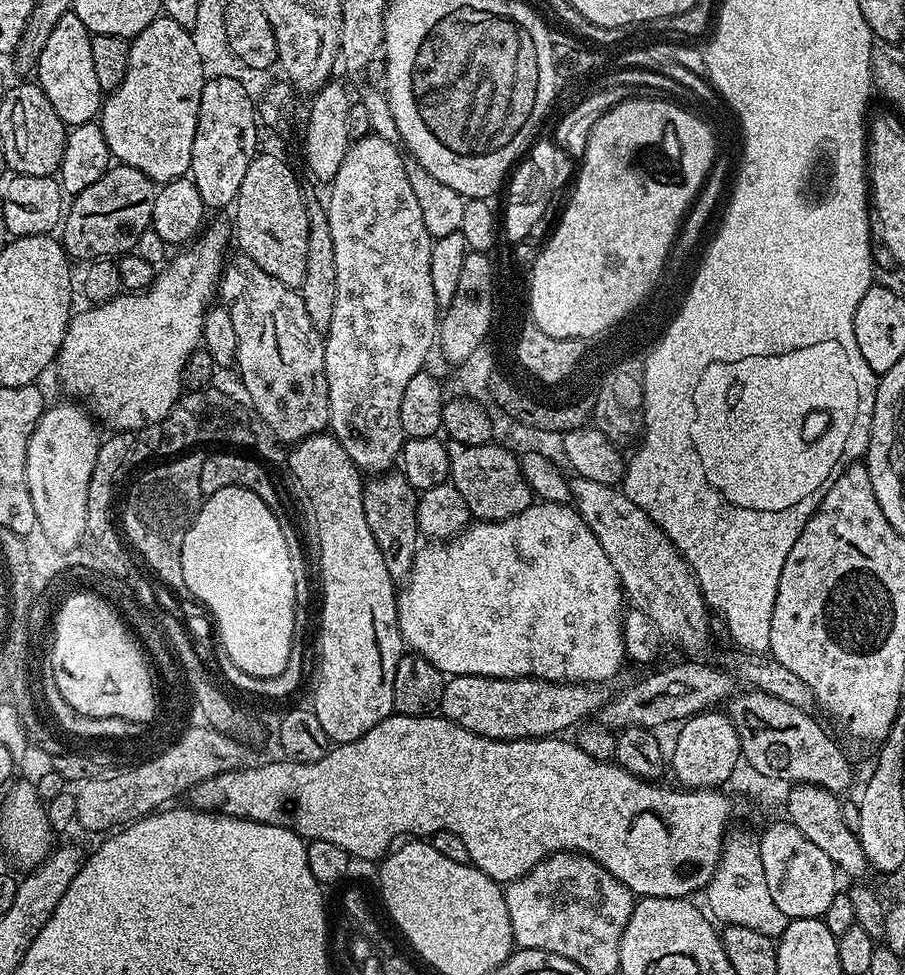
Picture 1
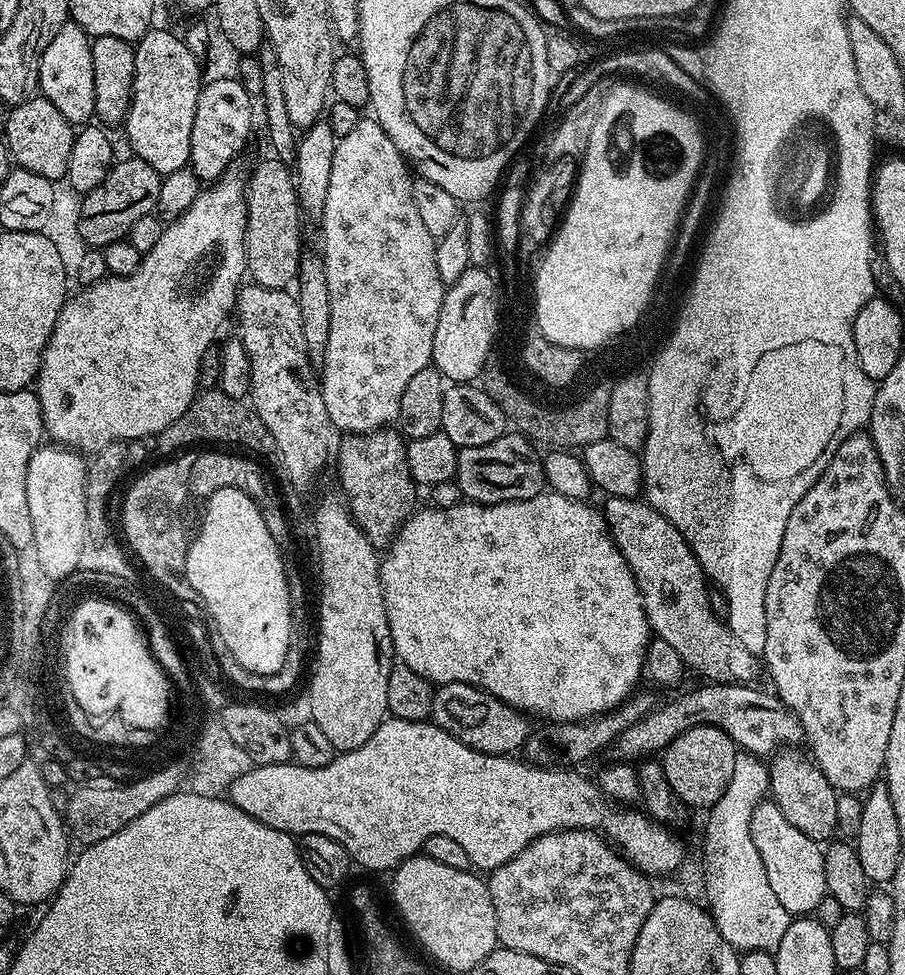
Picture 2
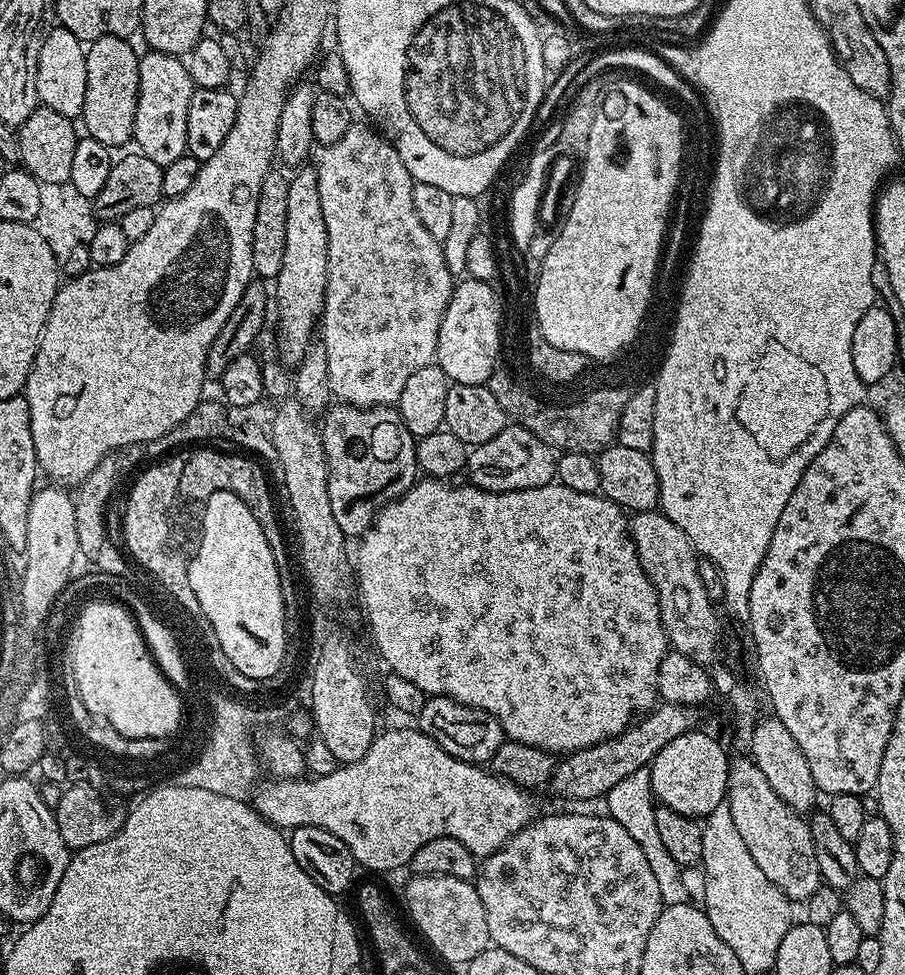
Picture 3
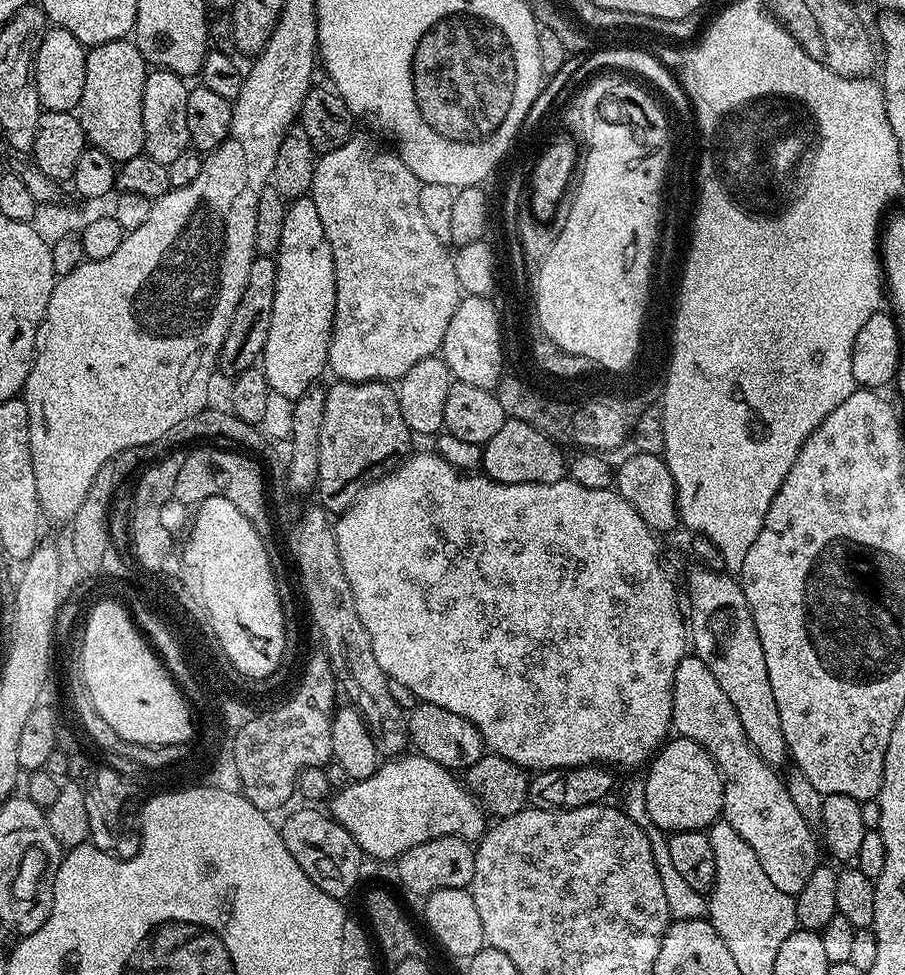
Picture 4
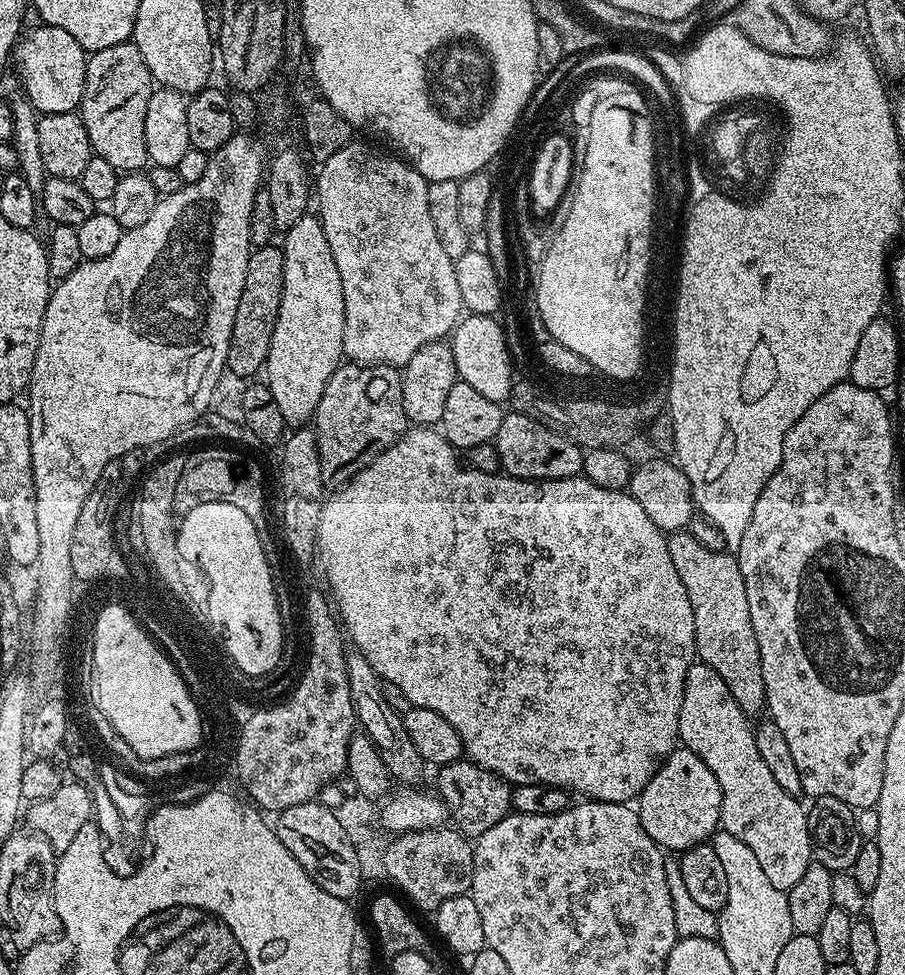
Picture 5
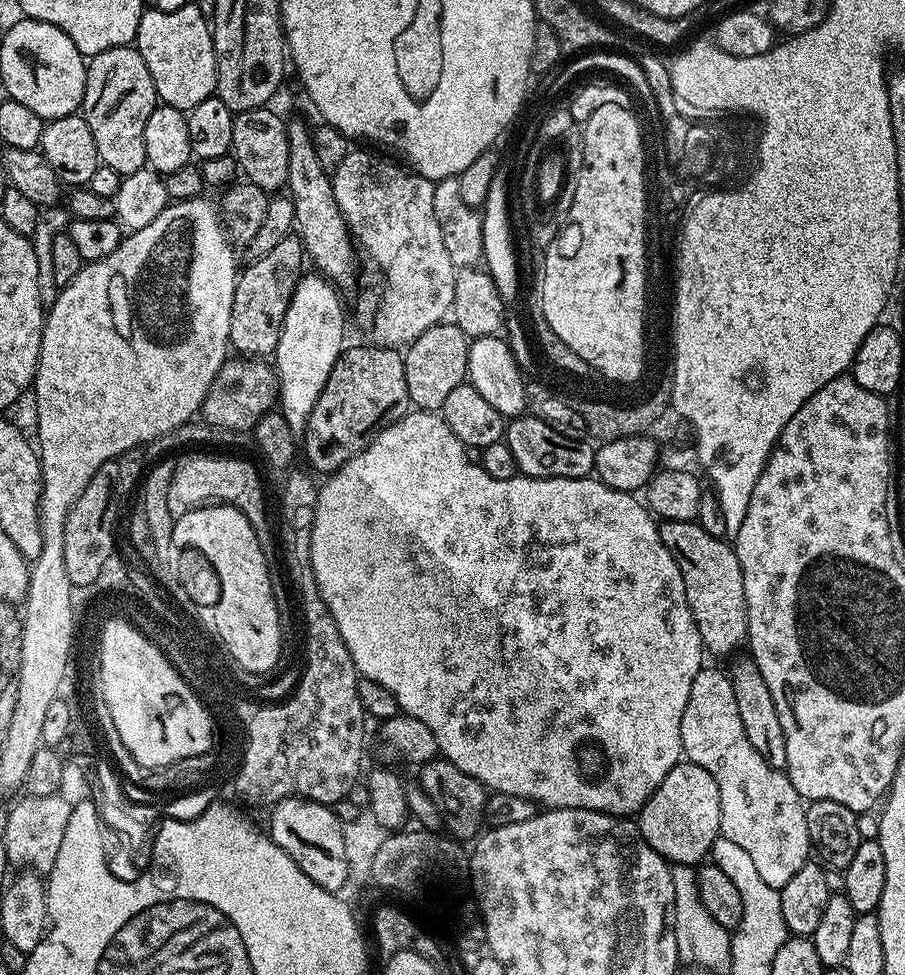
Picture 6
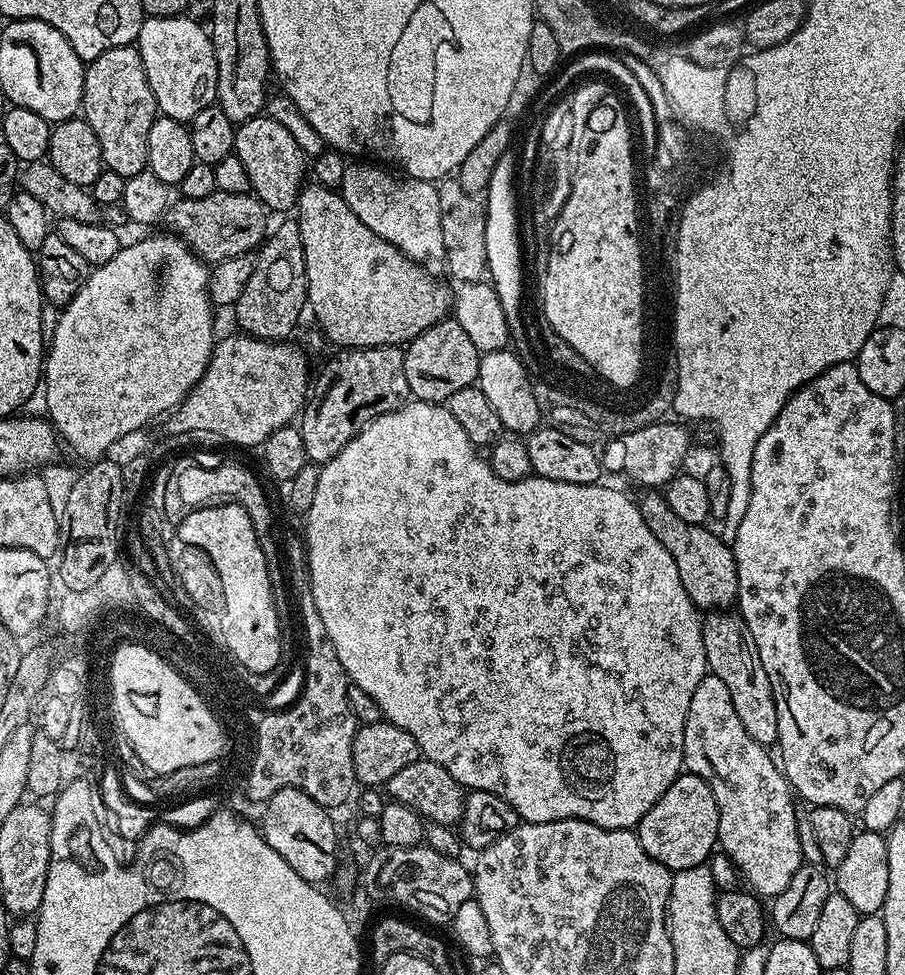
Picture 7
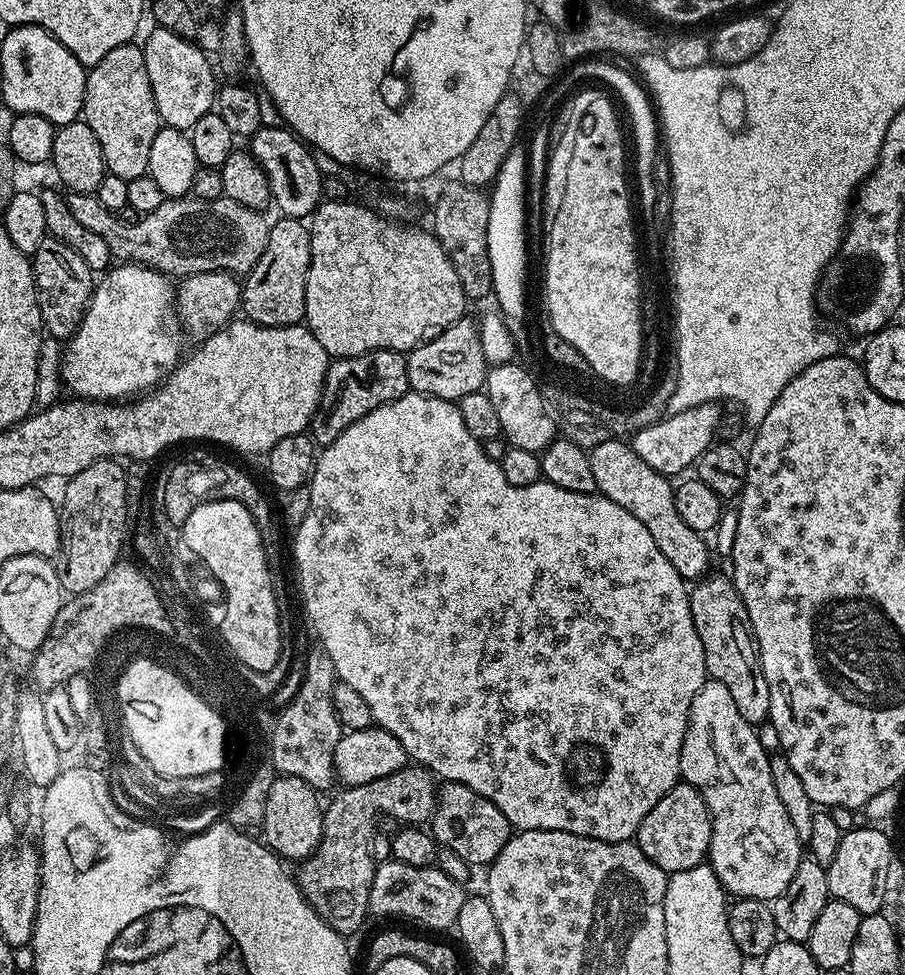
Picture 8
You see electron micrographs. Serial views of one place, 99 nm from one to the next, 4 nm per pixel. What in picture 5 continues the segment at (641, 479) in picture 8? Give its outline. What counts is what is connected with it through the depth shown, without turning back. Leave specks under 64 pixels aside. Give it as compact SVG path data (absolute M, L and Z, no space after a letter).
M688 530L671 533L668 549L674 561L674 570L678 570L682 586L686 586L690 610L694 610L699 663L710 666L710 670L726 682L726 690L734 694L734 702L738 702L740 709L749 718L756 718L766 708L766 682L762 676L762 658L750 620L750 602L746 600L746 582L742 582L739 559L728 550L709 550Z

